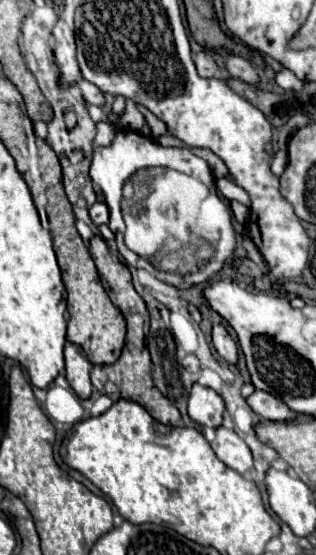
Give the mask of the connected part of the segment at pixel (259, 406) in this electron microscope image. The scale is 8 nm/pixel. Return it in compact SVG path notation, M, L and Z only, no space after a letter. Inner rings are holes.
M254 391L246 401L256 415L268 421L290 421L296 417L296 411L266 391Z

